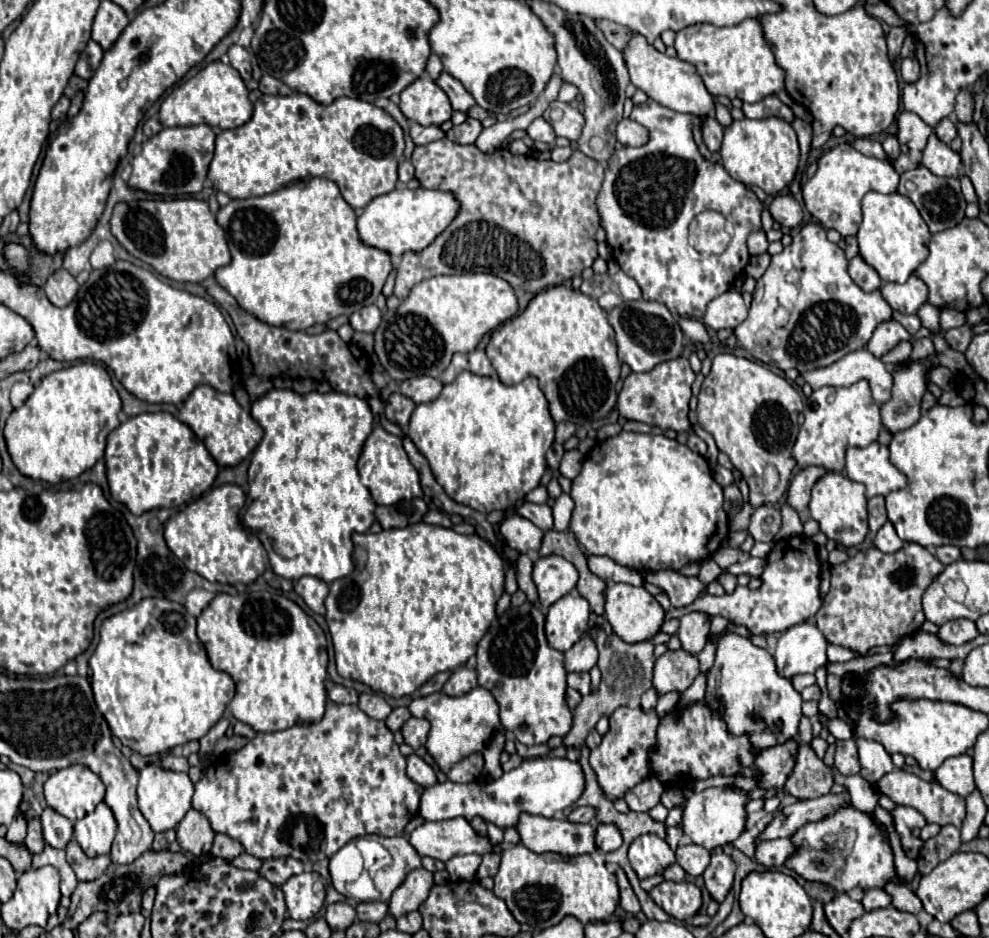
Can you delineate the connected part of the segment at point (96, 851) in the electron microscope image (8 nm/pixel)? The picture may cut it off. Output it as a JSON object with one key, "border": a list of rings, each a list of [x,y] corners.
{"border":[[[100,803],[94,813],[74,823],[74,839],[80,843],[88,857],[104,855],[116,835],[116,819],[106,803]]]}

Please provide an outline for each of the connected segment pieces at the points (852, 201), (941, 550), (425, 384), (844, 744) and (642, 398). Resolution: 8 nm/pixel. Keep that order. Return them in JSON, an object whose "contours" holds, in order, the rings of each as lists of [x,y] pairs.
{"contours":[[[[842,143],[818,159],[818,169],[812,179],[802,187],[804,205],[826,229],[836,229],[842,237],[856,235],[862,223],[862,197],[868,191],[894,193],[898,187],[898,173],[888,161],[866,157],[848,143]]],[[[942,545],[942,547],[936,547],[936,557],[938,557],[944,565],[948,565],[948,563],[952,563],[952,561],[958,561],[958,559],[962,557],[962,553],[960,553],[960,549],[954,547],[954,545]]],[[[414,377],[400,383],[400,393],[414,403],[428,403],[434,401],[442,391],[442,383],[434,377]]],[[[854,739],[838,741],[838,743],[836,743],[834,761],[836,761],[836,769],[838,769],[842,775],[846,775],[846,777],[848,777],[848,775],[856,775],[856,773],[860,771],[856,741],[854,741]]],[[[676,357],[664,363],[658,363],[652,371],[646,373],[630,373],[624,379],[622,391],[618,395],[618,413],[632,421],[642,421],[648,425],[658,425],[662,429],[674,429],[674,431],[688,431],[688,401],[692,397],[692,383],[694,383],[694,371],[690,369],[690,363],[686,357]]]]}

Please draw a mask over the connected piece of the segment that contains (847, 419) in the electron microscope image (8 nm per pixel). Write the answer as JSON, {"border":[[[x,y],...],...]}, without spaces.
{"border":[[[866,381],[852,387],[824,387],[810,395],[804,407],[804,423],[792,447],[792,459],[800,469],[822,467],[826,471],[842,473],[846,447],[868,447],[880,433],[880,407],[872,401]]]}

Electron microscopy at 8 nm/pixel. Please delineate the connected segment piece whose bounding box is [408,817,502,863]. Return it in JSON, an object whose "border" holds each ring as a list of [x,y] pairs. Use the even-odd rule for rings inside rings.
{"border":[[[454,817],[448,821],[426,821],[414,829],[408,839],[420,855],[428,855],[444,863],[454,855],[486,855],[490,851],[502,851],[502,845],[490,843],[488,835],[478,835],[464,817]]]}

